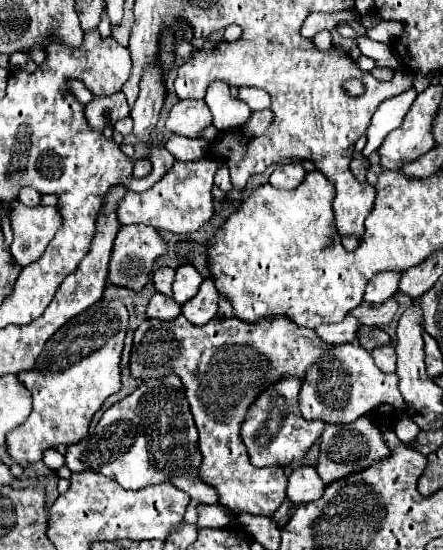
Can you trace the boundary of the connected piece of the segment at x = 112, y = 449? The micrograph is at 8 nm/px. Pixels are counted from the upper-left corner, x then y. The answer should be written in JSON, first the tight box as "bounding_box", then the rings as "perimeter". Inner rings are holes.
{"bounding_box":[65,375,219,511],"perimeter":[[[167,375],[161,379],[149,379],[141,387],[137,387],[131,395],[125,399],[117,401],[111,405],[103,417],[99,419],[95,431],[81,439],[77,445],[71,445],[65,453],[65,465],[75,471],[97,471],[105,477],[115,479],[123,489],[143,489],[147,485],[157,485],[157,483],[173,483],[181,491],[189,493],[191,503],[189,509],[193,511],[199,503],[217,503],[219,495],[217,489],[207,487],[199,479],[199,465],[201,465],[201,453],[199,453],[199,441],[197,441],[197,429],[193,423],[193,415],[189,411],[189,403],[185,399],[183,385],[177,375]]]}

